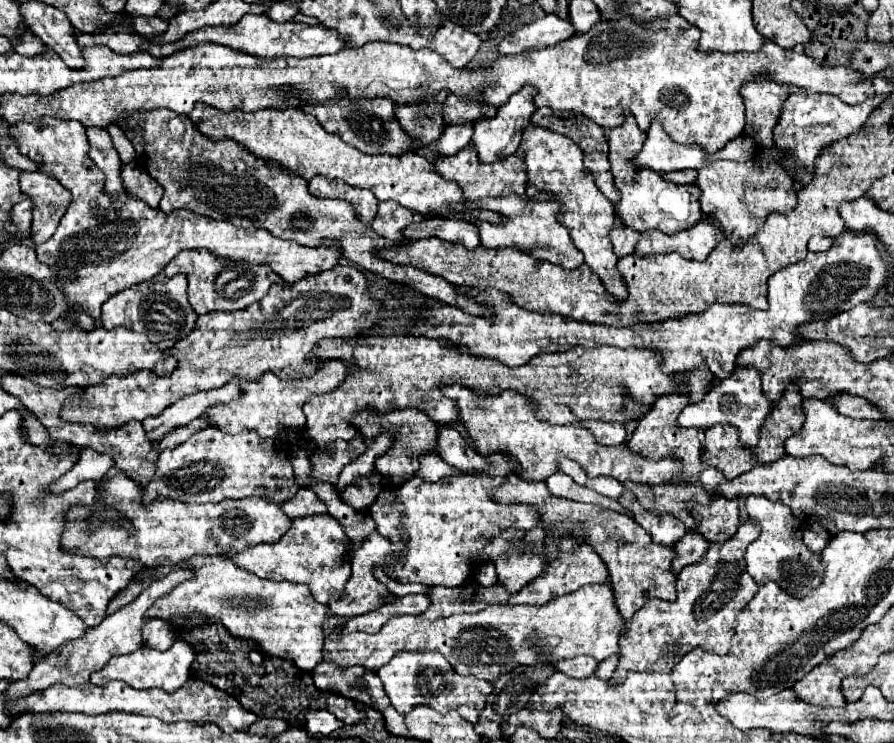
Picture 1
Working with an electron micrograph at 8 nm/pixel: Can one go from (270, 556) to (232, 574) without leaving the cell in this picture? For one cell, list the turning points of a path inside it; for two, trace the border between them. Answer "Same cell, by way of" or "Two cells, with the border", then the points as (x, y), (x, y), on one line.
Two cells, with the border (223, 555), (234, 560), (245, 570), (256, 574), (259, 578), (306, 584), (317, 602), (328, 605)

